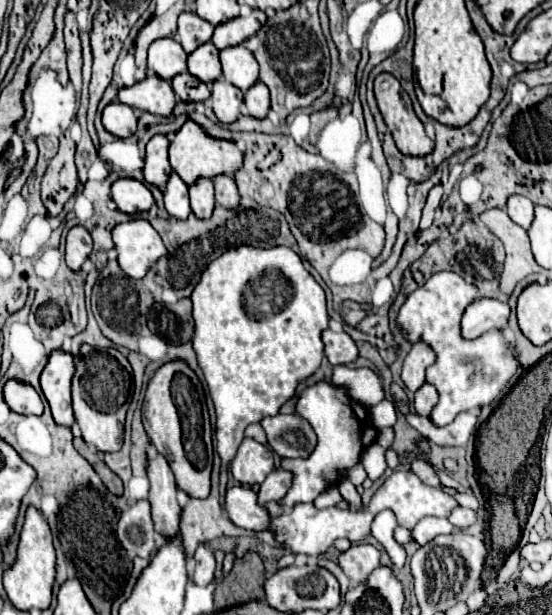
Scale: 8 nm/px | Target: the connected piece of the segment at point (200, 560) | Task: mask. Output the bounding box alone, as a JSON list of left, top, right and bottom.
[192,545,216,587]

